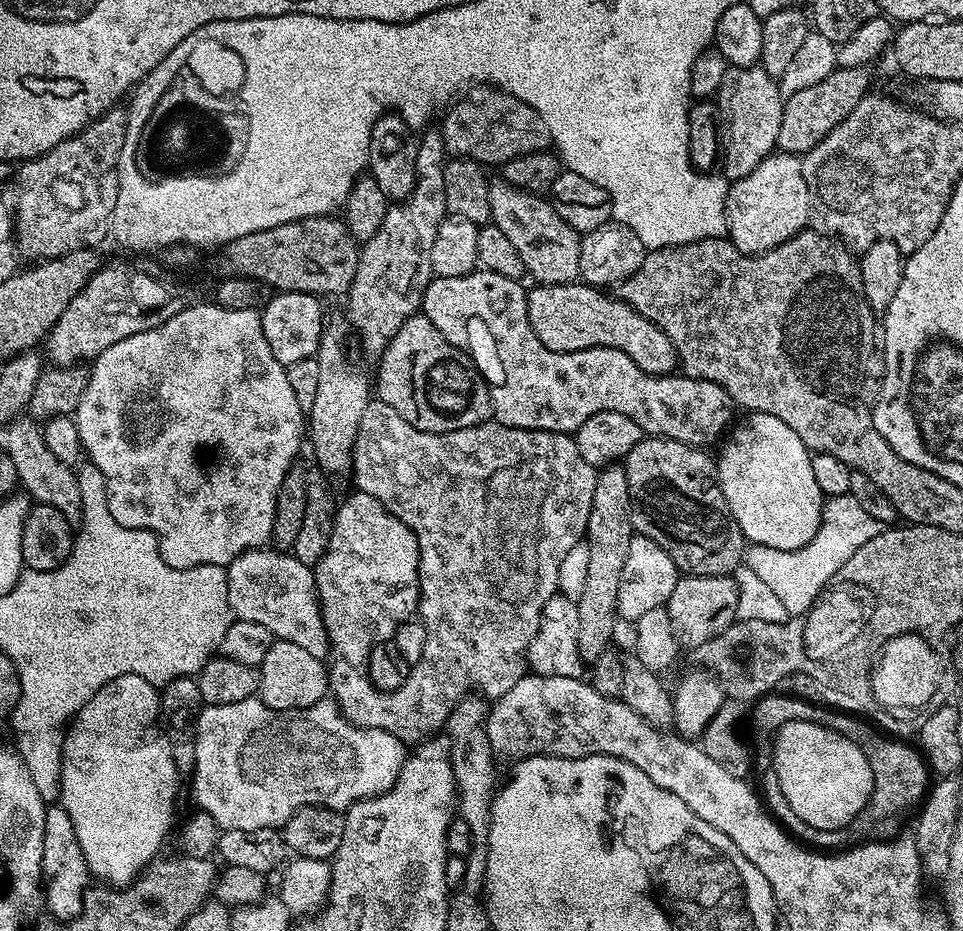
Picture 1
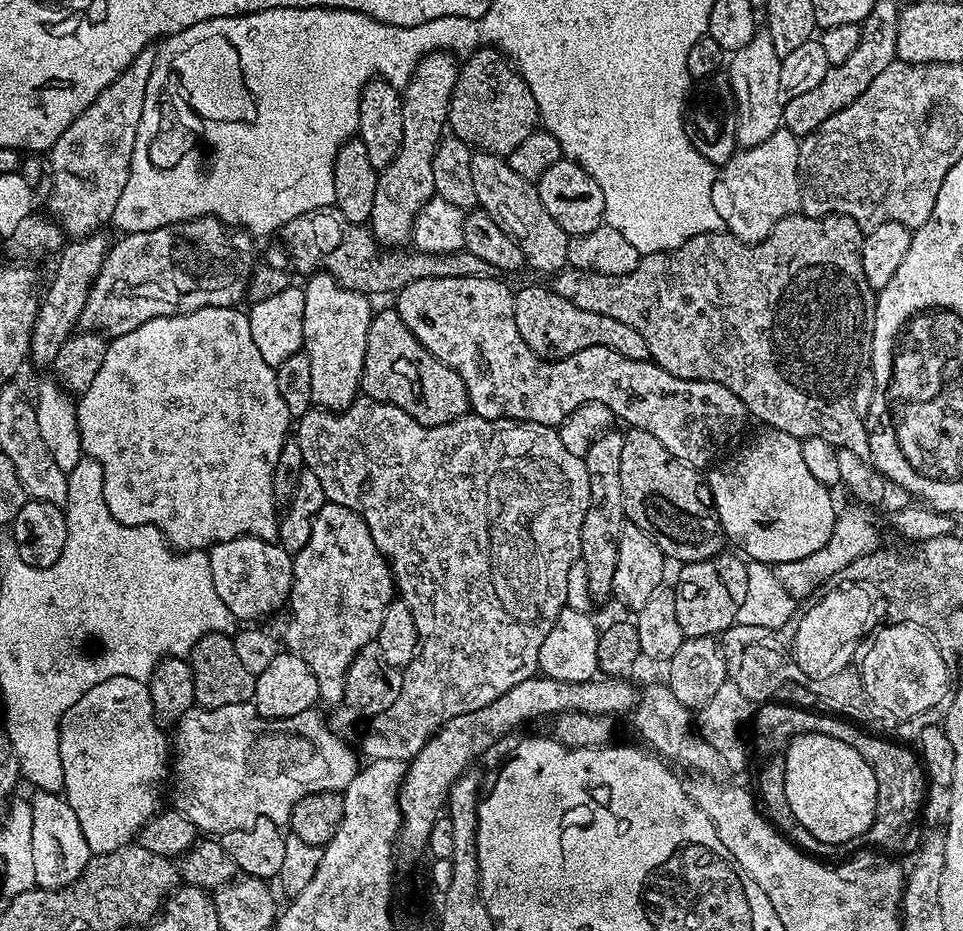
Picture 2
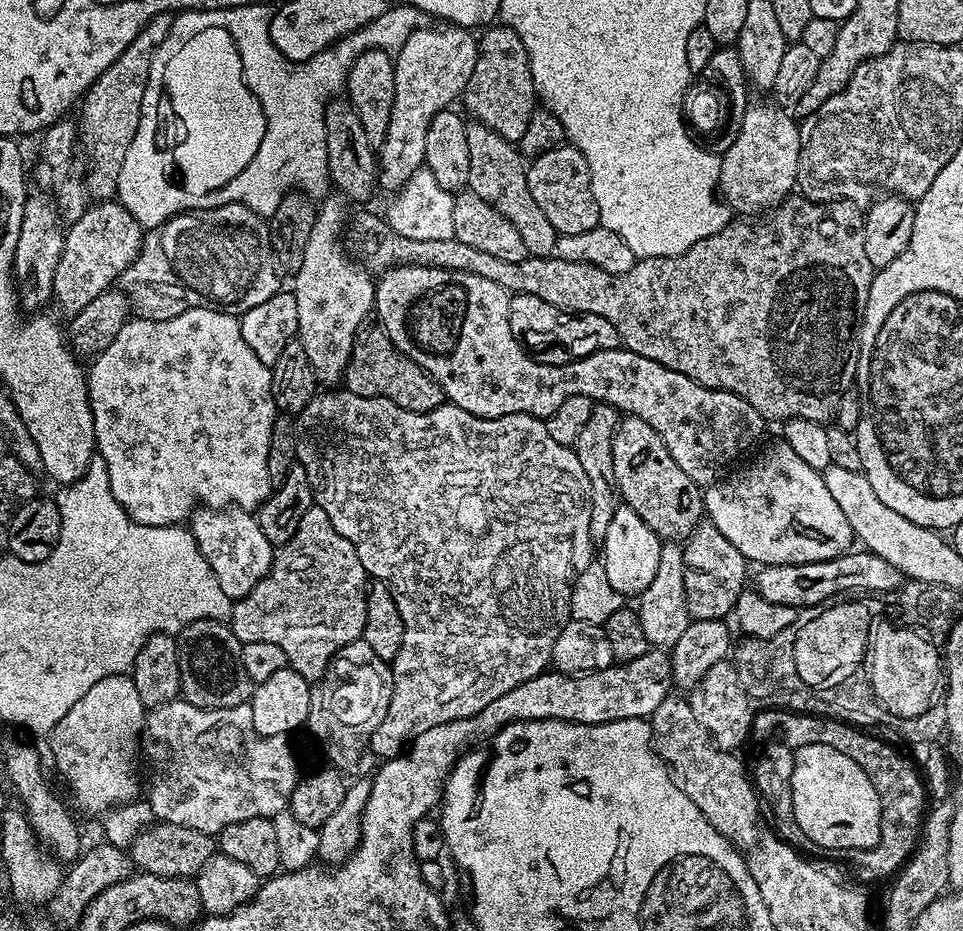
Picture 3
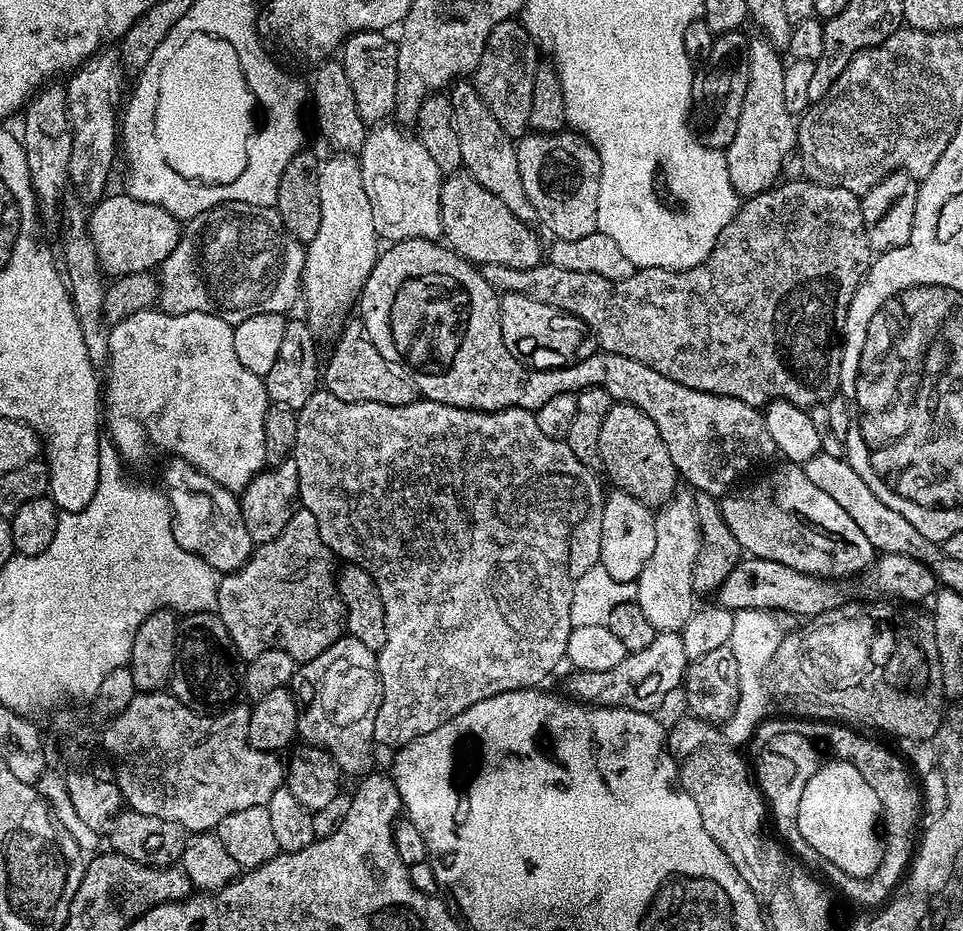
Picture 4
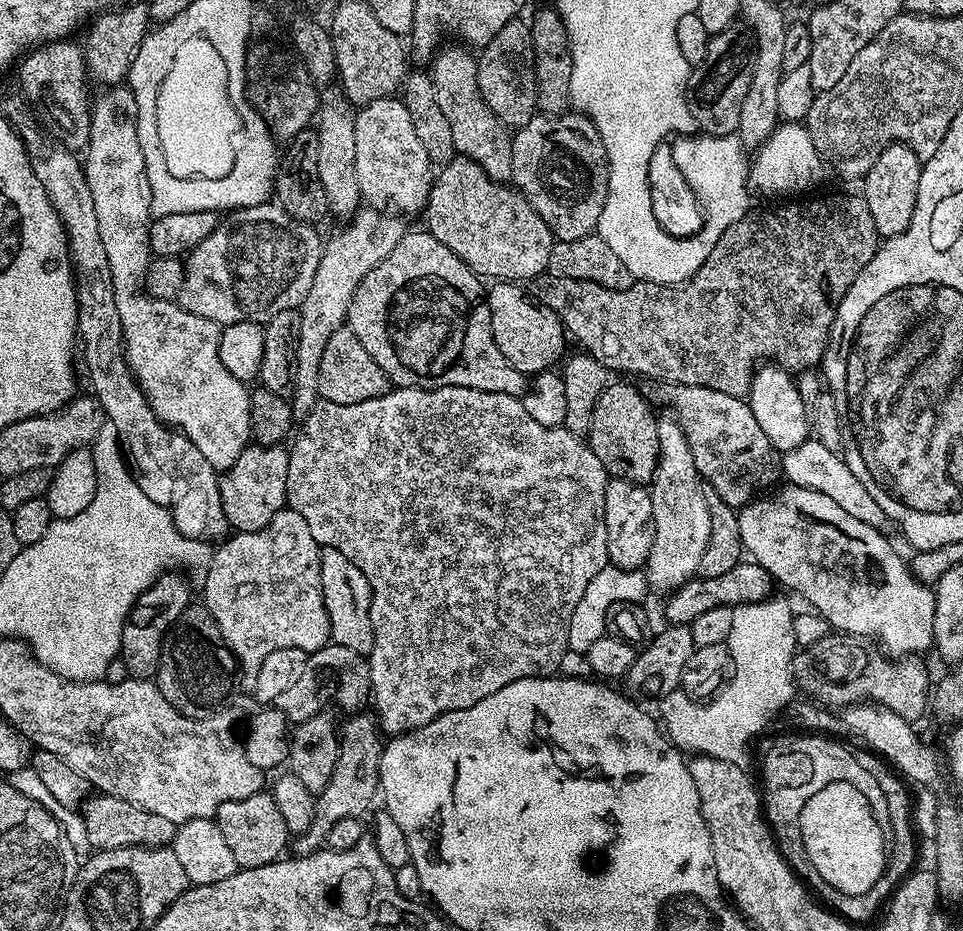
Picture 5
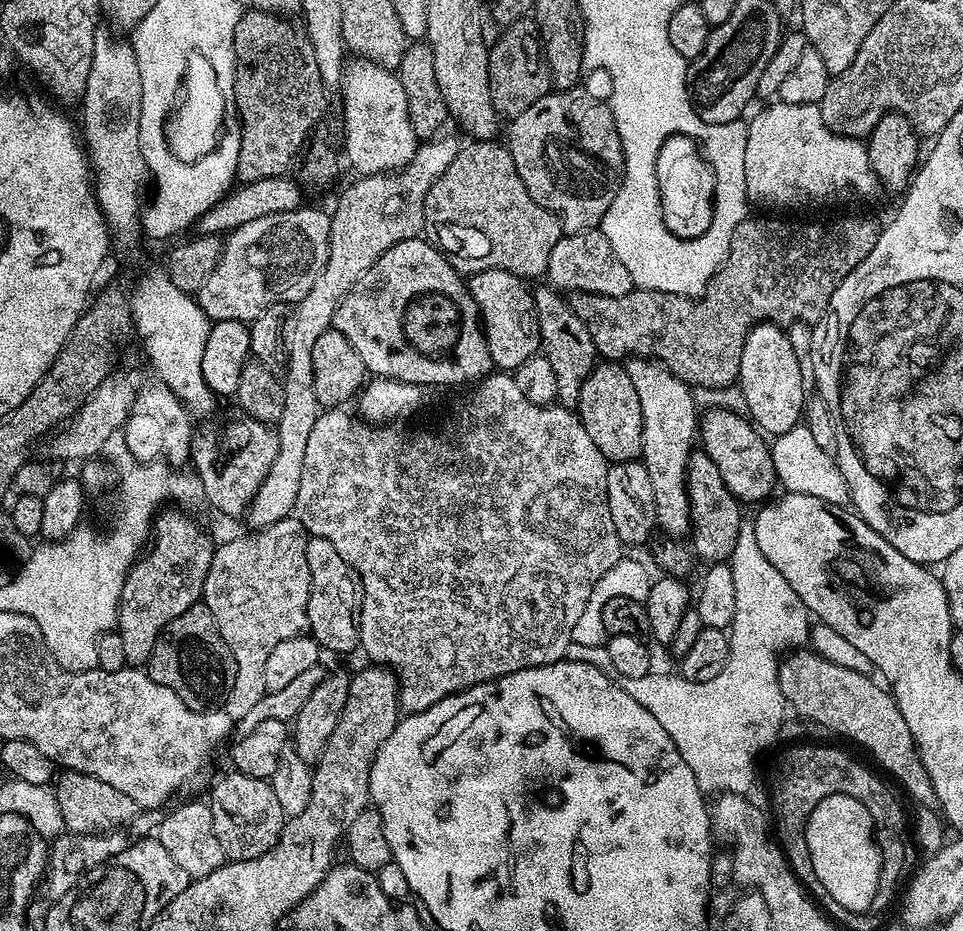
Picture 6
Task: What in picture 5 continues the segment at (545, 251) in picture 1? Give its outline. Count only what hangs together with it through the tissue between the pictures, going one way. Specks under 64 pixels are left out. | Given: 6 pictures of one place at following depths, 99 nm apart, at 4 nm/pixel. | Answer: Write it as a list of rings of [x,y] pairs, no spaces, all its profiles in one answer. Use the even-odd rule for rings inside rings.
[[[452,42],[449,48],[441,47],[431,61],[430,75],[438,93],[438,106],[442,106],[446,122],[450,122],[457,153],[478,162],[491,180],[508,182],[512,178],[513,133],[498,119],[494,110],[486,106],[486,98],[482,98],[482,90],[478,86],[477,57],[467,51],[471,52],[467,47]]]

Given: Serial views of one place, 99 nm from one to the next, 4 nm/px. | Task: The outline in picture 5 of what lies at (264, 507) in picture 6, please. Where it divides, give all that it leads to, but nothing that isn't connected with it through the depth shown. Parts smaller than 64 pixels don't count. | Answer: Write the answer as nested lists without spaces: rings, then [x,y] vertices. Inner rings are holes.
[[[371,206],[359,209],[347,221],[348,224],[341,232],[327,237],[320,253],[318,270],[314,270],[314,282],[310,282],[310,290],[306,290],[306,298],[298,309],[300,321],[296,335],[296,371],[292,374],[290,389],[290,403],[293,417],[303,418],[310,414],[310,410],[320,399],[318,390],[318,362],[322,362],[322,350],[326,350],[326,342],[334,335],[334,330],[345,327],[348,318],[348,307],[354,298],[354,290],[402,242],[406,225],[399,215],[387,210]]]

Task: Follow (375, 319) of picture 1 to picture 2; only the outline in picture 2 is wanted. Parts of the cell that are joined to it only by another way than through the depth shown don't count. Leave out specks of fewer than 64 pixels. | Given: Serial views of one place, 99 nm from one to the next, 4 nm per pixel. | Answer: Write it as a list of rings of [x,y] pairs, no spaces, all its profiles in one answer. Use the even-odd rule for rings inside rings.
[[[447,50],[431,52],[418,62],[410,82],[402,90],[404,105],[402,106],[402,142],[398,154],[386,167],[379,169],[376,177],[376,193],[374,194],[374,210],[370,210],[370,227],[373,236],[384,246],[404,246],[411,241],[414,218],[422,210],[427,200],[436,195],[434,186],[434,150],[438,150],[440,141],[448,128],[448,107],[454,94],[456,79],[460,73],[457,57]]]

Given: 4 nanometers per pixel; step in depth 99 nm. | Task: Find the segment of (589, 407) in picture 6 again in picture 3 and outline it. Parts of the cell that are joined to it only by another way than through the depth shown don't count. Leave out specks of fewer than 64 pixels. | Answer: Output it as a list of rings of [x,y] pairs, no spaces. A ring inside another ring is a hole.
[[[624,416],[614,430],[614,478],[620,499],[654,534],[664,542],[684,542],[705,519],[704,494],[701,485],[693,482],[670,458],[670,450],[658,438],[654,426],[642,418]]]

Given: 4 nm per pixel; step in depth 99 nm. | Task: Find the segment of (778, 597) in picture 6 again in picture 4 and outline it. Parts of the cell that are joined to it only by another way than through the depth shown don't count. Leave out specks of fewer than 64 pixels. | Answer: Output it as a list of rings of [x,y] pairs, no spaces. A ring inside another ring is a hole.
[[[741,610],[736,613],[734,618],[734,630],[730,633],[727,647],[732,649],[735,660],[738,662],[738,700],[730,718],[722,725],[722,735],[729,744],[741,746],[756,732],[756,727],[765,723],[766,717],[770,712],[769,689],[766,687],[765,676],[768,664],[774,658],[775,650],[781,642],[781,633],[774,632],[748,632],[747,611]],[[765,715],[765,716],[764,716]]]

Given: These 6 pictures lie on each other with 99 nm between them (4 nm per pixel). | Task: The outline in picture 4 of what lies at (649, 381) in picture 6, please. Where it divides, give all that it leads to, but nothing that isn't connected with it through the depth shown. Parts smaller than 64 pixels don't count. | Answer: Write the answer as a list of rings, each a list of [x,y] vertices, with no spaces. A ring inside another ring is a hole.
[[[677,491],[671,500],[660,505],[655,517],[654,554],[650,554],[650,562],[646,562],[642,574],[634,581],[634,603],[642,606],[642,614],[646,614],[650,626],[654,626],[657,632],[679,632],[694,611],[694,562],[700,549],[700,527],[693,493]]]

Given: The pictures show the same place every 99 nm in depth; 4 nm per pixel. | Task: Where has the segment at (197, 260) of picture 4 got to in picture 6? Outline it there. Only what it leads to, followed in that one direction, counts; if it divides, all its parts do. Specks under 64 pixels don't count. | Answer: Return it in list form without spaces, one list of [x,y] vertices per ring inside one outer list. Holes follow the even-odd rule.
[[[301,206],[293,212],[266,214],[266,218],[254,218],[254,222],[238,226],[234,231],[227,233],[218,262],[214,270],[210,270],[210,278],[201,286],[199,292],[195,293],[196,303],[212,322],[217,320],[250,322],[275,304],[295,305],[297,300],[306,298],[310,286],[314,286],[318,274],[322,274],[326,266],[330,250],[331,221],[331,215],[327,211],[319,212],[316,208]]]

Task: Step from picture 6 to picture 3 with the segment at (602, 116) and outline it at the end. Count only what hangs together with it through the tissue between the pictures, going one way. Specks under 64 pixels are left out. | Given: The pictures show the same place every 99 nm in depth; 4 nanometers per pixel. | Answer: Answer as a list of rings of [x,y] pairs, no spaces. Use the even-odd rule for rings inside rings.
[[[565,146],[546,150],[546,154],[535,157],[527,165],[530,194],[534,194],[534,202],[546,214],[550,226],[559,235],[586,234],[586,230],[601,227],[598,214],[598,202],[594,202],[595,187],[590,174],[590,166],[580,153],[579,147]]]

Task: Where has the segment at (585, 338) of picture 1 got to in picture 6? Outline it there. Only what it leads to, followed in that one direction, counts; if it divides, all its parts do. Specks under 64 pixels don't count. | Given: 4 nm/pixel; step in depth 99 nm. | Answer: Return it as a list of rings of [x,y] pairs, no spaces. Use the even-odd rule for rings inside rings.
[[[497,268],[471,273],[467,281],[476,308],[480,312],[480,322],[490,358],[493,365],[500,370],[514,370],[522,366],[526,358],[540,352],[540,331],[532,302],[532,292],[524,284],[527,283],[521,277]]]

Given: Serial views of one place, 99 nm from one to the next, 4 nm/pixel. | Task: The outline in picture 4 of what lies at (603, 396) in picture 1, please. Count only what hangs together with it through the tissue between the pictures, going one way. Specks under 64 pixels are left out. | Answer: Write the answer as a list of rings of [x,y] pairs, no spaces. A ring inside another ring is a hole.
[[[398,240],[385,248],[388,249],[377,255],[376,264],[360,292],[358,319],[364,323],[370,342],[378,346],[378,354],[400,365],[412,377],[412,384],[423,399],[483,412],[497,412],[502,408],[535,410],[542,406],[542,402],[554,398],[554,394],[578,393],[583,388],[604,388],[612,395],[613,401],[638,406],[638,410],[642,410],[642,414],[658,426],[658,434],[662,434],[662,442],[666,442],[666,450],[670,450],[679,479],[683,483],[685,480],[689,489],[717,498],[723,497],[737,483],[735,480],[739,476],[746,475],[751,468],[774,456],[776,447],[770,438],[770,430],[766,430],[761,409],[751,408],[746,402],[729,396],[682,386],[666,378],[666,374],[658,374],[658,370],[650,370],[650,366],[634,362],[634,358],[597,350],[585,360],[564,368],[538,370],[526,367],[514,358],[514,354],[510,354],[510,350],[506,350],[506,342],[502,342],[500,296],[490,282],[486,282],[477,265],[436,240]]]

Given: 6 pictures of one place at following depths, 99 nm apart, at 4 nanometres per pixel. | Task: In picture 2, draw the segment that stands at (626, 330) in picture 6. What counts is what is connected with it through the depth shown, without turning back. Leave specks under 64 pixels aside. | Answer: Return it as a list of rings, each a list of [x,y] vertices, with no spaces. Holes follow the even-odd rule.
[[[336,207],[310,210],[306,214],[298,214],[298,218],[285,220],[283,228],[279,229],[278,236],[284,239],[288,252],[292,255],[292,264],[303,274],[315,274],[321,270],[328,272],[344,288],[355,292],[363,292],[369,297],[376,298],[379,292],[399,293],[410,282],[418,282],[418,278],[478,278],[491,276],[494,270],[482,258],[466,251],[451,252],[450,254],[428,254],[415,250],[389,250],[381,245],[372,234],[371,227],[355,224],[342,214]],[[797,214],[782,218],[774,230],[764,240],[756,244],[743,244],[737,236],[727,230],[719,232],[703,232],[682,242],[682,246],[671,248],[665,252],[650,252],[641,255],[638,266],[626,274],[602,274],[594,270],[582,270],[565,266],[551,277],[550,287],[566,302],[574,302],[582,306],[582,310],[590,310],[594,314],[606,314],[606,318],[618,318],[618,322],[626,322],[626,326],[634,326],[638,334],[648,346],[648,354],[652,363],[662,370],[674,374],[674,378],[687,380],[705,380],[718,382],[718,386],[726,386],[730,394],[734,394],[744,404],[749,417],[761,420],[761,425],[769,428],[780,428],[786,434],[795,436],[797,440],[822,438],[830,442],[835,448],[845,448],[855,454],[867,457],[868,428],[864,424],[864,417],[854,410],[852,401],[852,385],[856,382],[856,374],[862,367],[860,355],[865,355],[866,345],[872,339],[874,314],[876,313],[877,293],[866,282],[866,274],[862,274],[862,258],[860,244],[864,241],[861,221],[853,216],[805,216]]]

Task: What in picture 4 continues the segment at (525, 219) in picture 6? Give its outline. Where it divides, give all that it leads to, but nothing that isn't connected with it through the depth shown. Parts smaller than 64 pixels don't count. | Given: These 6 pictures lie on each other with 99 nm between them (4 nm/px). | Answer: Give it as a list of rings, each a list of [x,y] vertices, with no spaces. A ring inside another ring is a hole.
[[[466,170],[444,176],[444,185],[440,188],[440,213],[447,247],[471,264],[483,266],[495,262],[500,266],[514,266],[514,270],[526,270],[542,262],[542,248],[540,252],[540,240],[533,225],[518,218],[506,202],[490,194],[490,190]]]

